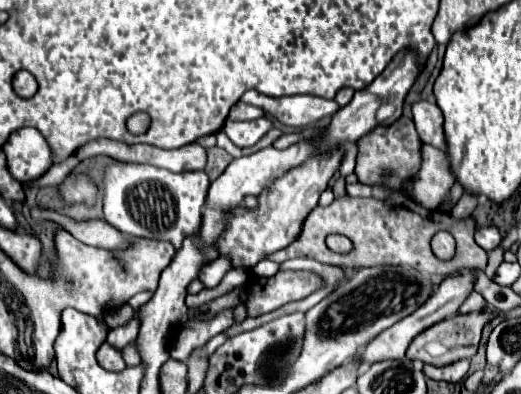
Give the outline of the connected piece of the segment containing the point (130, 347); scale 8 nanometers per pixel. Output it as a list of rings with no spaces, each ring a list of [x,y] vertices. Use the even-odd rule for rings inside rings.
[[[131,342],[122,350],[123,359],[128,367],[137,366],[141,363],[141,358],[139,358],[139,352],[135,348],[135,344]]]

